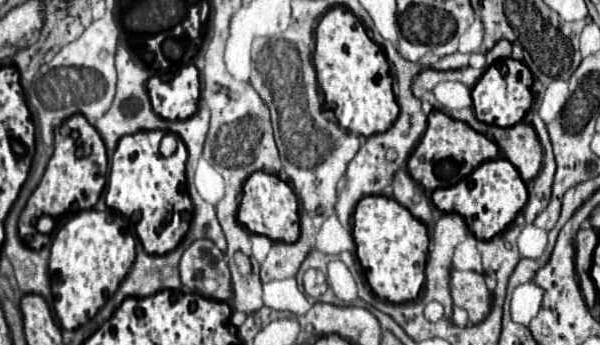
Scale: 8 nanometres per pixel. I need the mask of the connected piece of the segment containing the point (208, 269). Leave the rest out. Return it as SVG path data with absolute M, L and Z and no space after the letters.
M197 240L185 250L181 282L205 298L221 302L231 298L231 274L225 254L211 240Z

